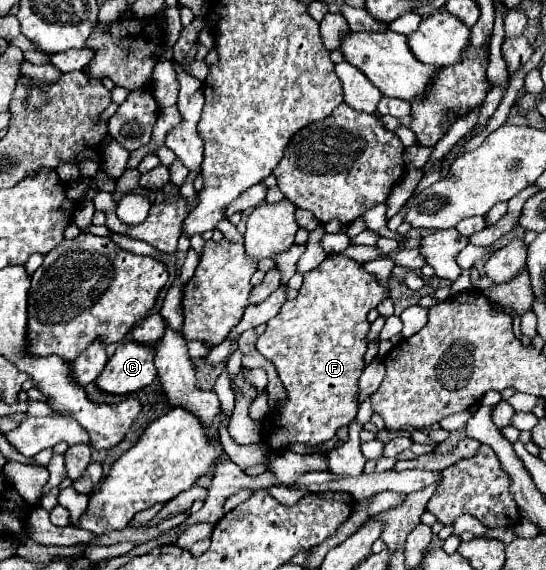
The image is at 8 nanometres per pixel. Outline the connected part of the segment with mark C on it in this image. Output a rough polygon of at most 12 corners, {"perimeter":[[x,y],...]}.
{"perimeter":[[127,340],[97,386],[131,394],[157,378],[155,346]]}

